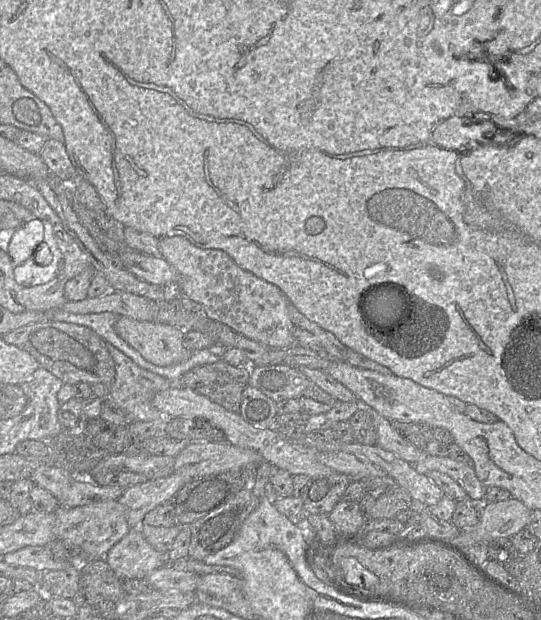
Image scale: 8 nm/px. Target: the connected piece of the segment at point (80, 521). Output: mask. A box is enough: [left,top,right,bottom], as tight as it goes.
[55,500,131,561]

